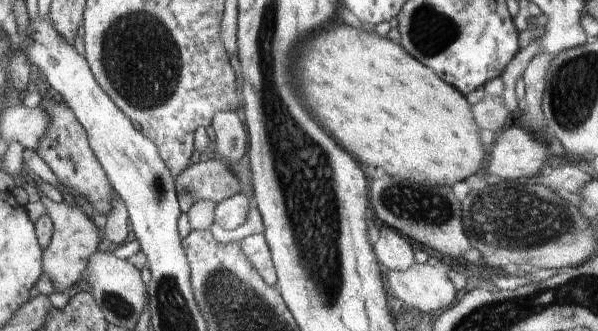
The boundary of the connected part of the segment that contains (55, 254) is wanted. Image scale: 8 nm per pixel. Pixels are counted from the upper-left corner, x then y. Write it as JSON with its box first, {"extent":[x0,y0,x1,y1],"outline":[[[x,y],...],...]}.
{"extent":[40,193,99,299],"outline":[[[42,193],[40,201],[54,224],[52,239],[42,254],[42,269],[51,277],[59,299],[65,290],[80,282],[90,257],[98,252],[99,229],[77,205],[67,205],[65,201],[54,203]]]}

